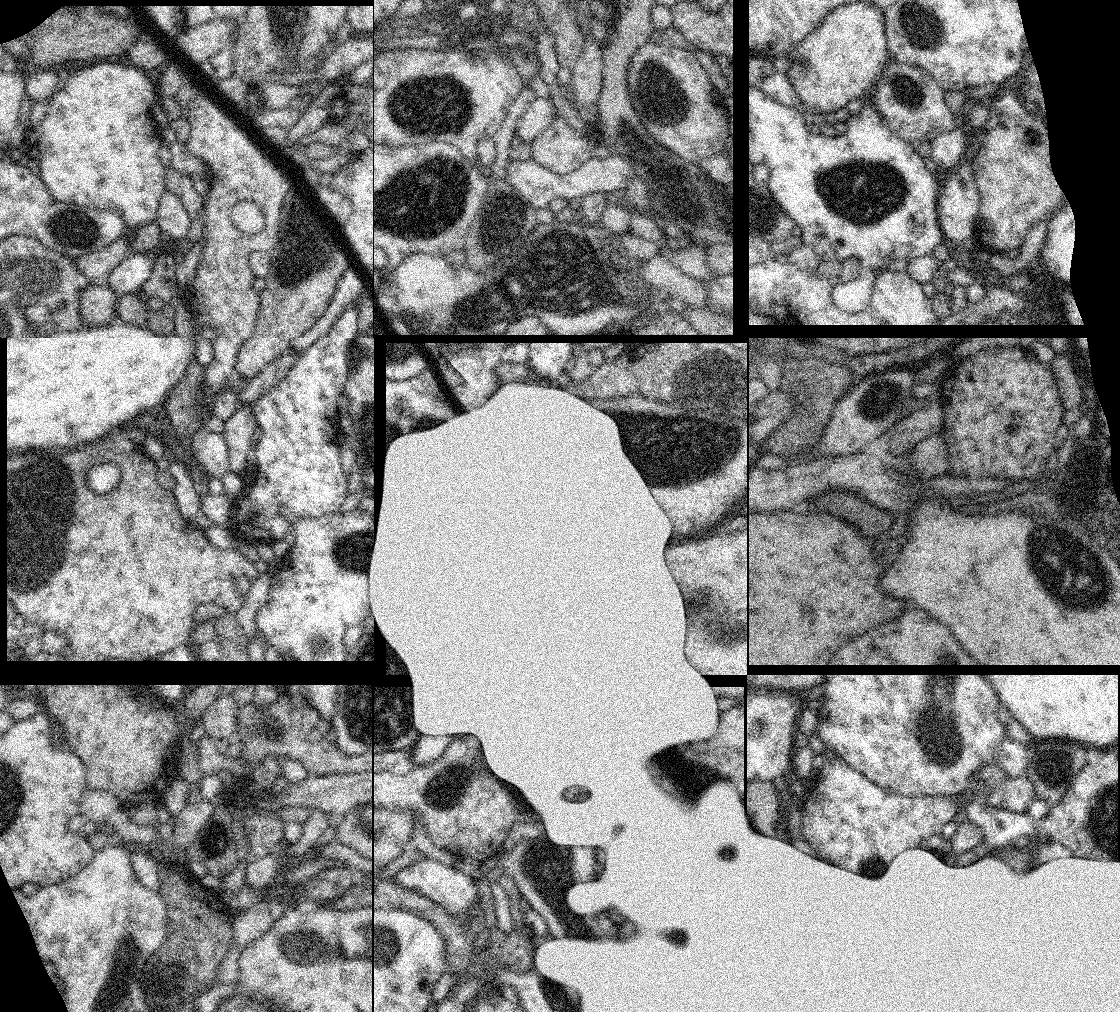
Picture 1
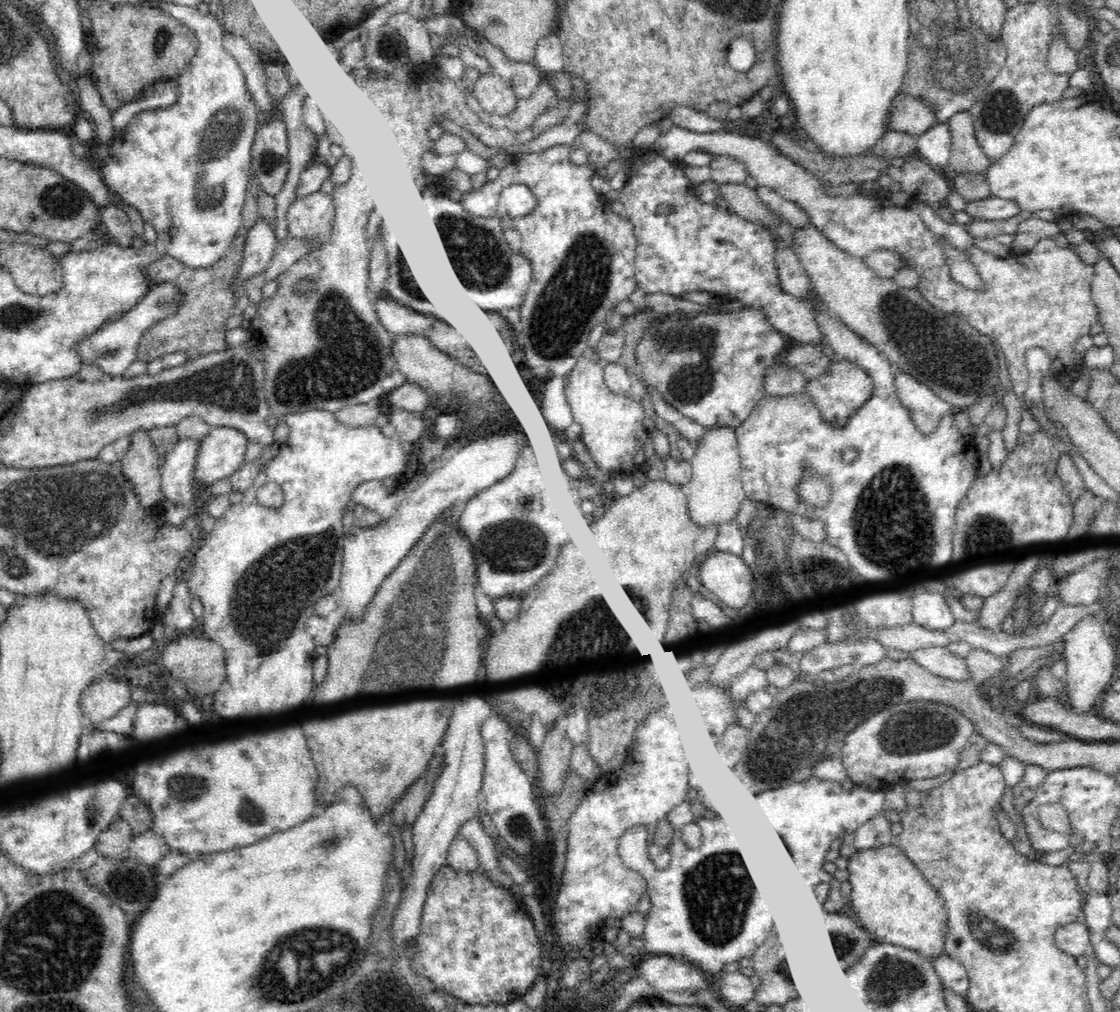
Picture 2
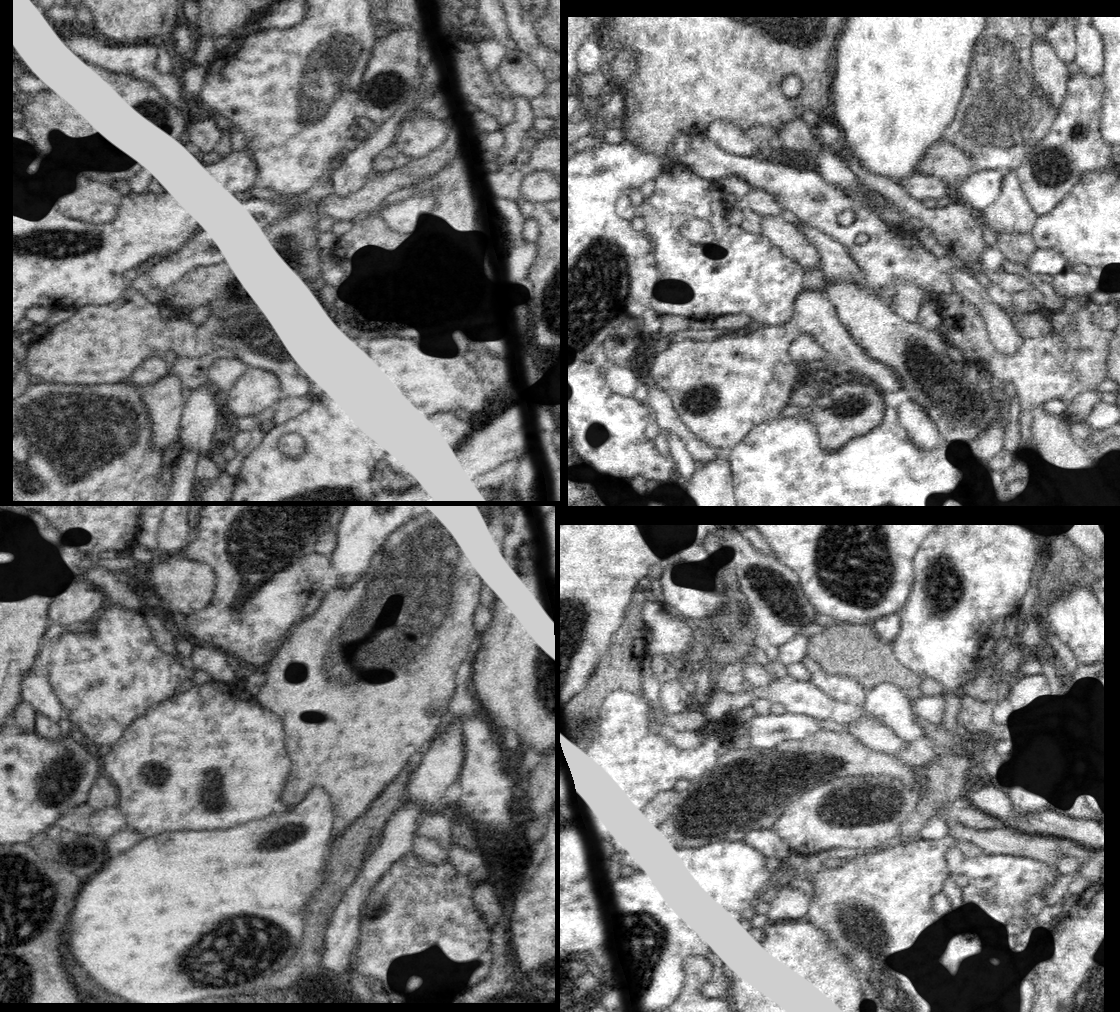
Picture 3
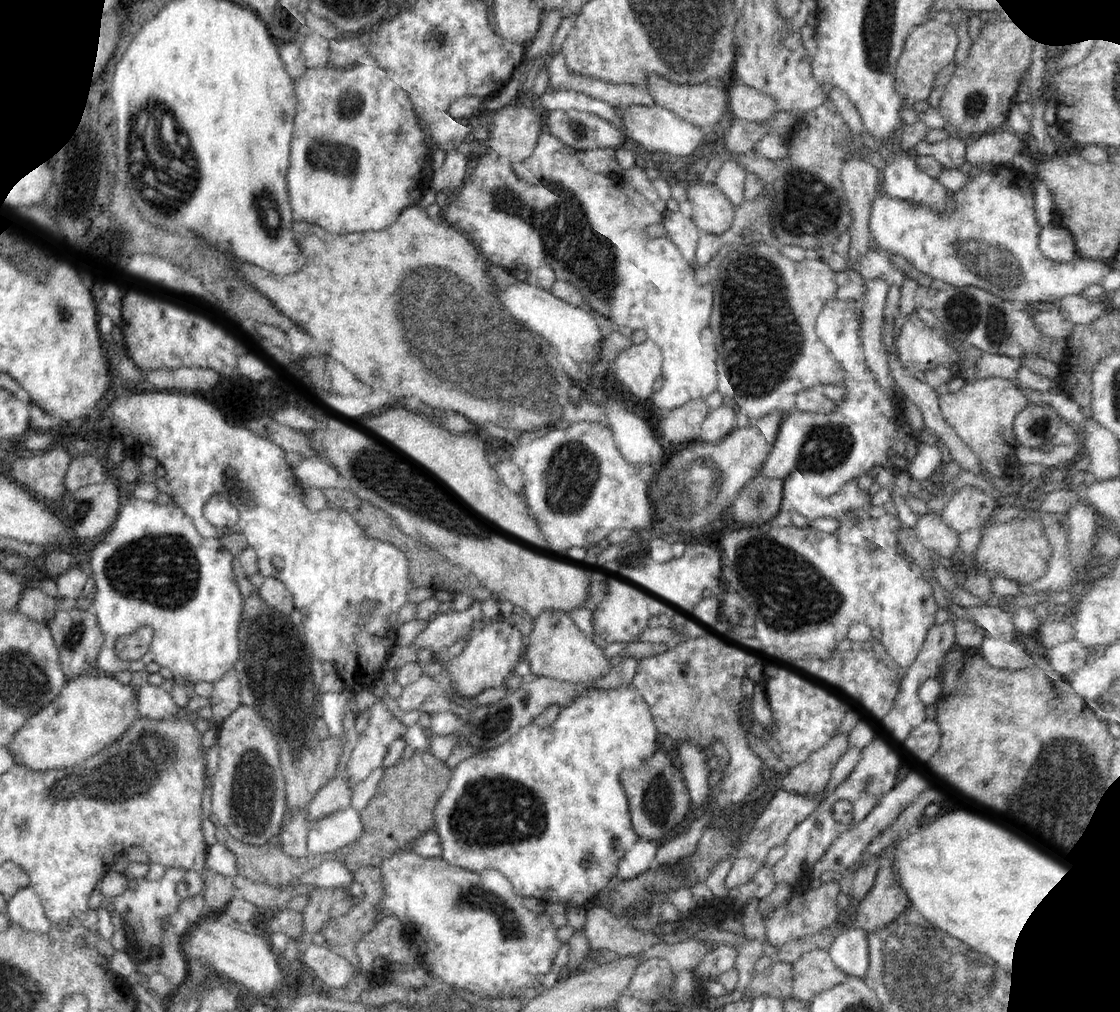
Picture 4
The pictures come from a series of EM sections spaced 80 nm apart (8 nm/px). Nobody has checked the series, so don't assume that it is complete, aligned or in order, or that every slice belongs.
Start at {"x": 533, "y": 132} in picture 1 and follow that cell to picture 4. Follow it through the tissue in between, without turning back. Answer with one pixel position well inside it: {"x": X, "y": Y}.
{"x": 328, "y": 833}

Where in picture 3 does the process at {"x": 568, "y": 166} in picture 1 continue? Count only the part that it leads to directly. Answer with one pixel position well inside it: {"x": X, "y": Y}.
{"x": 843, "y": 688}

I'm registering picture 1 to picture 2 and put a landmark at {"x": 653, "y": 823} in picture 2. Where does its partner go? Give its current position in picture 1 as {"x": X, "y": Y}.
{"x": 821, "y": 281}

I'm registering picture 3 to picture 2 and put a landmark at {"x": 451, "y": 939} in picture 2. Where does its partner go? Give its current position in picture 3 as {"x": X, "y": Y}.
{"x": 397, "y": 941}

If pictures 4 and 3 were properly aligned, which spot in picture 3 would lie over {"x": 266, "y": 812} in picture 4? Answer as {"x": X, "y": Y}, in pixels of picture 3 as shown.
{"x": 883, "y": 784}

